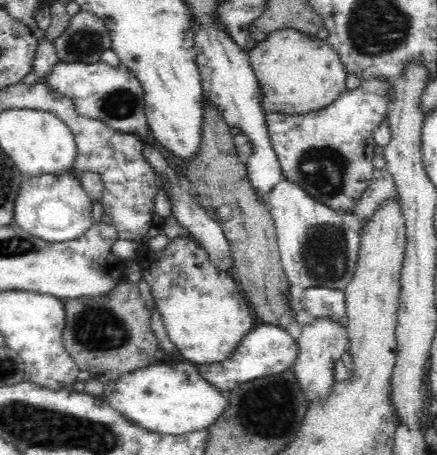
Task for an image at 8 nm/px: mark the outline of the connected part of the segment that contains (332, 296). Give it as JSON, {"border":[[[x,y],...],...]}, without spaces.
{"border":[[[308,287],[301,296],[302,311],[307,318],[329,316],[340,318],[346,324],[345,293],[343,289]]]}

